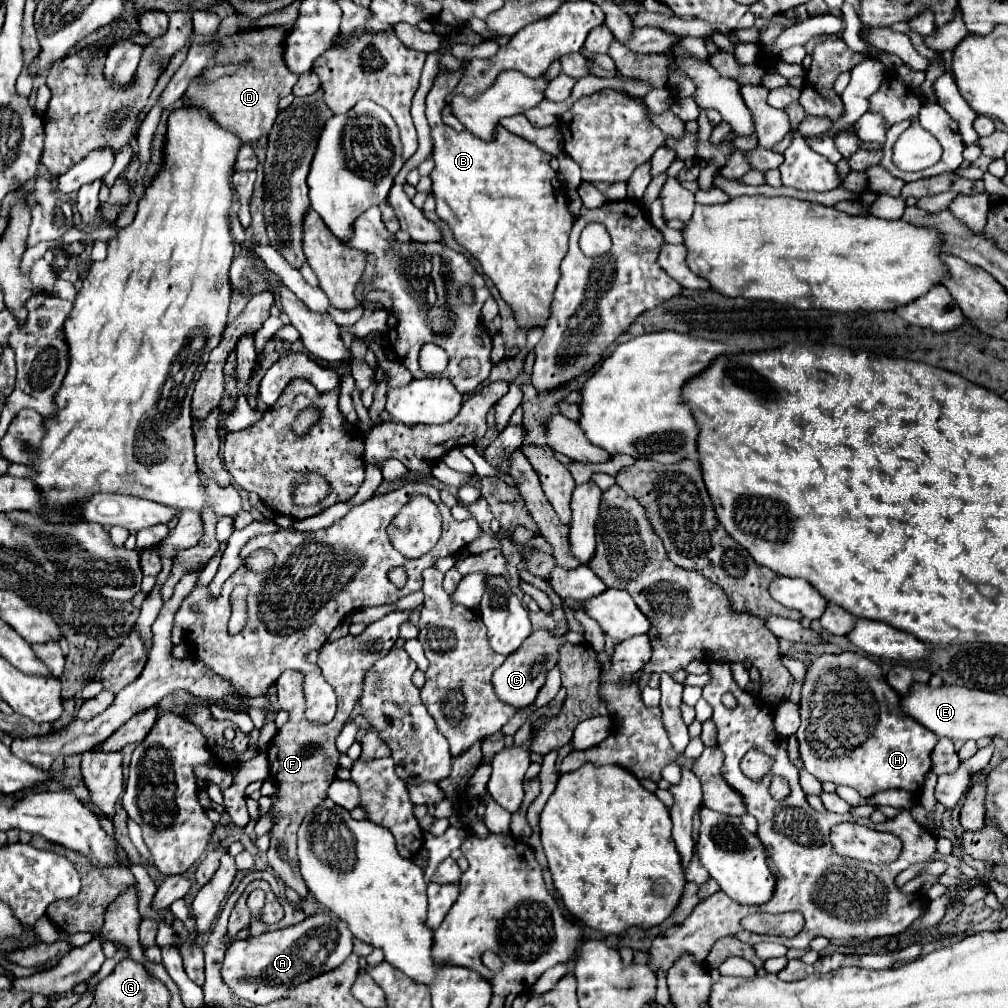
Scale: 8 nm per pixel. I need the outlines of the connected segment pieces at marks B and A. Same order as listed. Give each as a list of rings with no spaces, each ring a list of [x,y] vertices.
[[[463,64],[461,70],[437,74],[433,88],[427,94],[427,120],[433,136],[435,162],[431,180],[433,196],[437,202],[437,216],[447,222],[455,240],[475,260],[479,260],[483,274],[491,278],[501,298],[513,308],[517,324],[523,328],[545,326],[545,320],[549,316],[547,312],[553,300],[553,290],[561,276],[559,264],[567,254],[569,232],[575,222],[573,216],[567,212],[567,194],[563,184],[557,180],[557,172],[549,166],[549,160],[553,156],[537,148],[533,142],[511,134],[503,126],[495,128],[491,142],[483,142],[481,138],[475,138],[469,130],[455,132],[453,128],[443,124],[441,112],[445,108],[445,98],[453,92],[459,78],[463,78],[463,70],[467,70],[467,64]]]
[[[315,914],[283,930],[263,932],[245,940],[233,940],[223,958],[221,978],[239,1000],[249,1000],[251,1004],[269,1004],[279,998],[287,998],[287,994],[295,990],[295,986],[299,986],[301,982],[307,982],[307,978],[313,978],[315,974],[325,974],[327,970],[335,970],[351,952],[353,934],[347,930],[347,924],[339,918],[331,918],[329,914]]]

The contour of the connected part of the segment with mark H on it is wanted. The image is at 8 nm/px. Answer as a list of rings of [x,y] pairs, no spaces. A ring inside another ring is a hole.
[[[855,652],[815,658],[801,688],[799,704],[801,726],[797,740],[801,760],[821,782],[831,780],[851,786],[863,798],[891,788],[921,794],[925,776],[931,770],[931,750],[937,736],[899,714],[899,694],[891,690],[871,658]]]

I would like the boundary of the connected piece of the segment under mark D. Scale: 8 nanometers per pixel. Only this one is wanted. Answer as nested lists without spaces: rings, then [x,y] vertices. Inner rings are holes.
[[[291,24],[253,30],[249,34],[241,34],[235,38],[227,36],[223,40],[223,48],[219,50],[213,62],[225,64],[225,62],[247,60],[249,64],[239,68],[233,76],[223,76],[209,84],[203,84],[197,78],[193,78],[185,96],[197,108],[205,108],[211,114],[215,114],[215,120],[227,130],[235,132],[241,138],[241,142],[251,144],[259,140],[261,136],[269,134],[275,118],[279,116],[279,100],[285,94],[291,94],[297,82],[297,76],[287,70],[287,66],[283,64],[283,56],[281,56],[281,44],[289,28]]]

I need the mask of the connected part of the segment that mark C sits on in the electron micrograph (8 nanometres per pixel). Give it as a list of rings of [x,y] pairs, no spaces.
[[[549,628],[533,630],[531,638],[527,638],[527,642],[523,642],[523,646],[519,646],[519,650],[515,654],[509,654],[507,660],[495,670],[495,674],[493,674],[493,686],[495,686],[497,698],[501,702],[505,702],[505,704],[513,704],[515,708],[529,706],[535,700],[539,688],[543,686],[547,672],[557,666],[557,662],[559,662],[559,648],[565,642],[581,644],[583,642],[583,634],[569,630],[567,634],[555,636],[553,630],[549,630]]]

